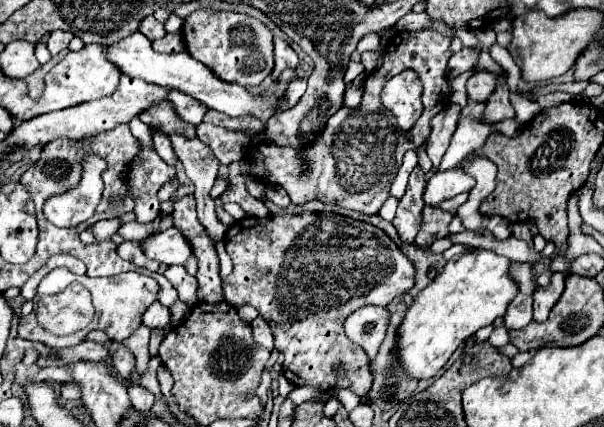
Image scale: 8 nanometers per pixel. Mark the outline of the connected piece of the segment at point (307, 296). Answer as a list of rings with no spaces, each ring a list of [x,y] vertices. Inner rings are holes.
[[[270,214],[266,218],[238,220],[224,236],[226,250],[232,258],[234,270],[230,278],[222,280],[224,298],[232,306],[254,306],[260,316],[270,324],[276,338],[276,348],[284,354],[284,376],[294,386],[314,386],[328,390],[336,384],[338,376],[332,370],[334,362],[346,364],[346,376],[358,396],[364,396],[372,386],[372,374],[368,370],[366,352],[346,338],[342,324],[348,314],[366,304],[388,306],[394,296],[408,292],[414,286],[414,266],[400,252],[400,248],[376,226],[360,220],[352,220],[340,214]]]

